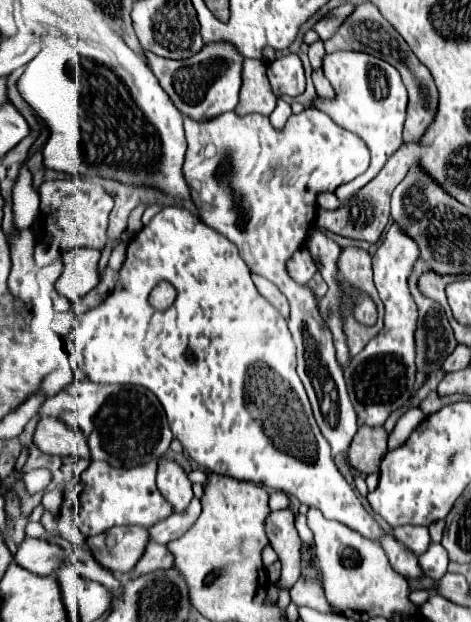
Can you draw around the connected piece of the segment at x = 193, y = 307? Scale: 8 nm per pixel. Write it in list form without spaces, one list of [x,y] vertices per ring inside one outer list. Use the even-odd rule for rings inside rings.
[[[170,206],[160,210],[152,222],[130,240],[126,262],[118,274],[120,286],[96,308],[76,316],[72,332],[66,336],[64,344],[74,370],[82,372],[94,384],[136,384],[148,388],[164,406],[174,438],[198,466],[292,494],[302,504],[318,508],[326,518],[338,520],[372,540],[380,540],[390,566],[398,574],[412,578],[424,576],[420,574],[416,556],[378,526],[338,472],[296,372],[294,342],[286,320],[256,290],[248,266],[228,238],[208,228],[186,208]],[[162,280],[170,282],[178,292],[174,304],[164,312],[152,308],[148,302],[152,288]]]

